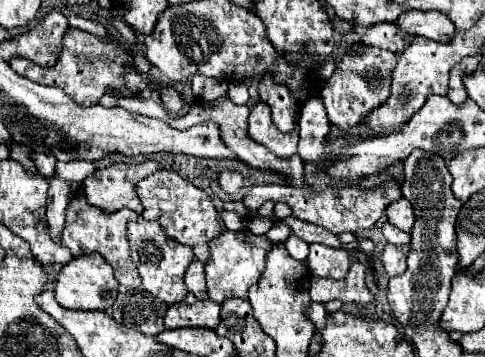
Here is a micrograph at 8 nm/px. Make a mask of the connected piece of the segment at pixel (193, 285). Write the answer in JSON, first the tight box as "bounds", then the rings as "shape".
{"bounds":[185,259,207,299],"shape":[[[193,259],[193,263],[185,271],[185,285],[187,291],[193,293],[197,299],[207,299],[207,287],[205,287],[205,271],[203,263]]]}

